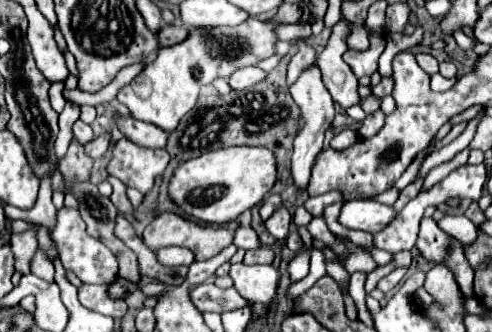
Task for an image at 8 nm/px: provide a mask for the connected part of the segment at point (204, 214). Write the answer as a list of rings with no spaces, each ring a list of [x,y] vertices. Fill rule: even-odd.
[[[224,147],[182,163],[170,181],[170,197],[184,213],[206,223],[230,223],[258,205],[276,183],[276,159],[266,147]]]

